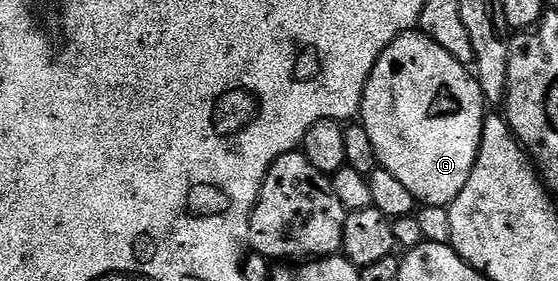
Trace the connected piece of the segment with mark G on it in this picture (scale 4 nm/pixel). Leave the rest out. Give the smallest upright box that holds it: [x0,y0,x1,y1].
[360,30,488,208]

